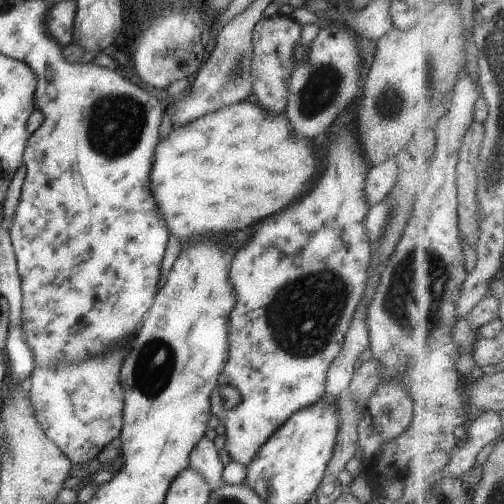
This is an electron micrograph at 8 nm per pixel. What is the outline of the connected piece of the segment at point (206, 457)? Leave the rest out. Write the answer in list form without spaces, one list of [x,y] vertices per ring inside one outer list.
[[[205,435],[191,448],[187,456],[187,464],[195,474],[199,474],[207,482],[210,492],[224,484],[221,479],[221,471],[224,466],[219,462],[215,444]]]

